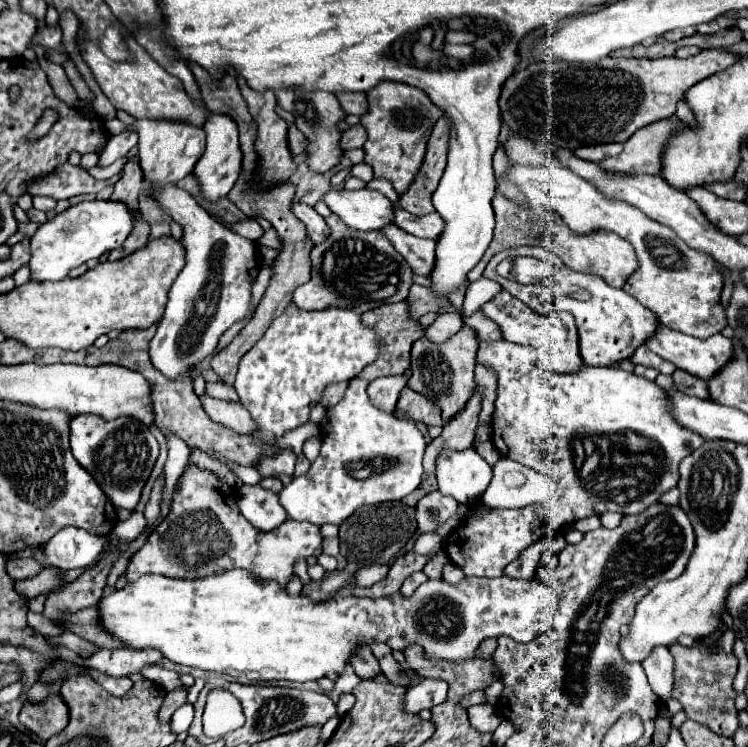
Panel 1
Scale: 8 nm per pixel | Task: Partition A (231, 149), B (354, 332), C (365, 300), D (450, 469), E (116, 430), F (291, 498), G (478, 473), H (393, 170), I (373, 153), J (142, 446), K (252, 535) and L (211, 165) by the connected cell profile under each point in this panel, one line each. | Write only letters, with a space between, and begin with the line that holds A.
A L
B
C
D G
E J
F
H I
K

